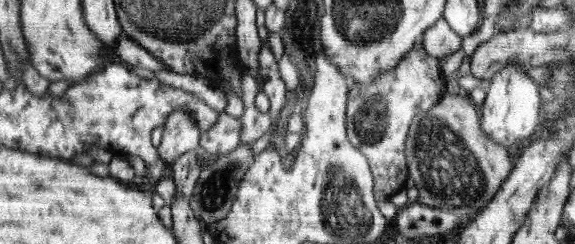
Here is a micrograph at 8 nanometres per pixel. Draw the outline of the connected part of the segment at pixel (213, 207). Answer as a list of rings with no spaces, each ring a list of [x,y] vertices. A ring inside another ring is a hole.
[[[241,142],[242,144],[238,144],[232,152],[212,158],[209,165],[201,169],[193,197],[189,201],[197,219],[203,219],[200,223],[204,227],[223,219],[229,213],[232,203],[235,201],[235,196],[237,196],[239,184],[241,184],[243,177],[254,162],[254,156],[251,154],[253,144]]]

